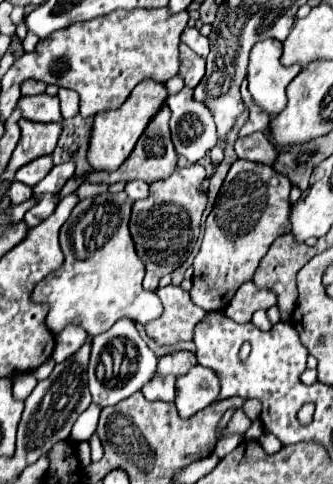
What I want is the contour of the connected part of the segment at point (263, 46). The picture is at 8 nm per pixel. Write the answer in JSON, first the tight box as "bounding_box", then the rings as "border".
{"bounding_box":[249,40,301,114],"border":[[[261,40],[253,46],[249,58],[249,92],[269,114],[279,114],[287,106],[285,88],[301,72],[299,64],[281,64],[281,46],[279,40]]]}

